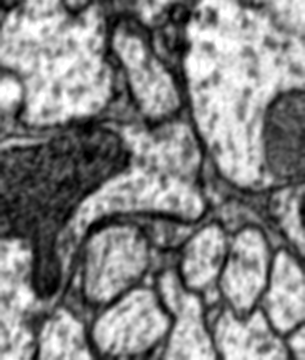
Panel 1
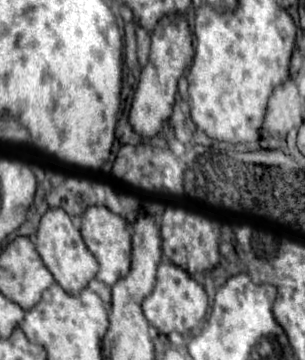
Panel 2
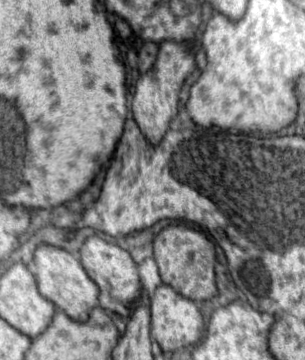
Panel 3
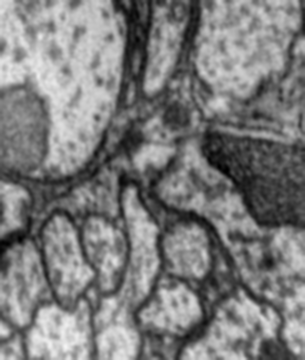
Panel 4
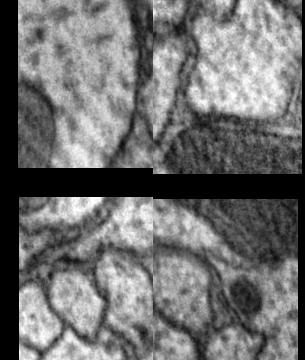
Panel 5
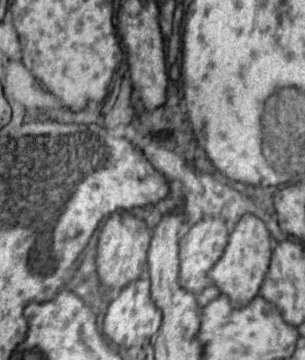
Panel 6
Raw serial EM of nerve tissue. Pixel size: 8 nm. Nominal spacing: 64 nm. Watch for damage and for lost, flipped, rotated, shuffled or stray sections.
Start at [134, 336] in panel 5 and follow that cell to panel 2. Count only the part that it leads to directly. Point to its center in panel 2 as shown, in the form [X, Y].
[108, 237]

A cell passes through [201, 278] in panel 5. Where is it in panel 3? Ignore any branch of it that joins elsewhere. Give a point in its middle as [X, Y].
[185, 256]

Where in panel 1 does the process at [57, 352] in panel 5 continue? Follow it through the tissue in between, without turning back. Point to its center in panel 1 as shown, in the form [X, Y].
[245, 353]

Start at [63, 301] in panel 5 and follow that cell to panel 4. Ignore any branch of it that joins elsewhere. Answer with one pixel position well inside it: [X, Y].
[70, 275]

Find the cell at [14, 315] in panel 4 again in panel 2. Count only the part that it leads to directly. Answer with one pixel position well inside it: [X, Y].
[19, 273]

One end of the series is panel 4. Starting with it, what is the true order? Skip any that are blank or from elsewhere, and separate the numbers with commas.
4, 6, 2, 1, 3, 5

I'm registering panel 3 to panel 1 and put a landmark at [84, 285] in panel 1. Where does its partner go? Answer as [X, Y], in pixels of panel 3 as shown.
[212, 276]

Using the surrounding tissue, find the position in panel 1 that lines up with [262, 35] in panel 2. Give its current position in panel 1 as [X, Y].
[38, 23]

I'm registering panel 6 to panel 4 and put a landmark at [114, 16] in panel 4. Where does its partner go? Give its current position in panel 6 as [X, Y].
[195, 13]

